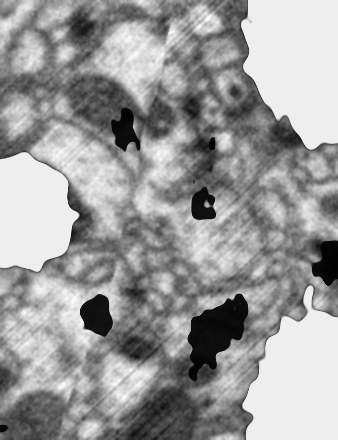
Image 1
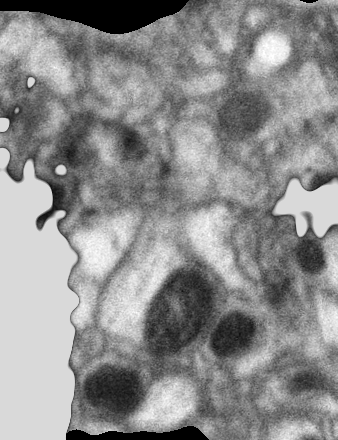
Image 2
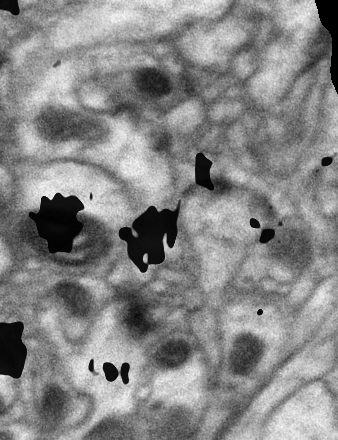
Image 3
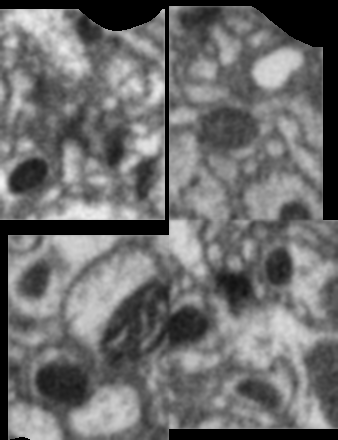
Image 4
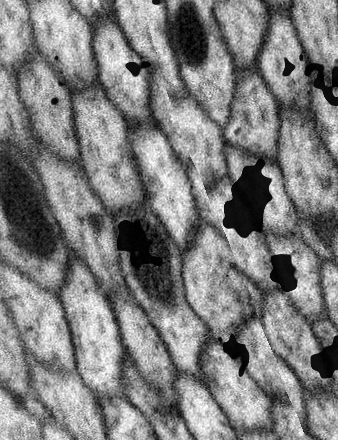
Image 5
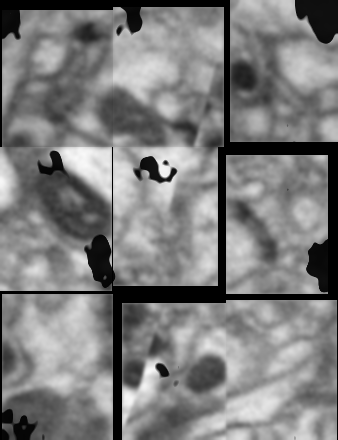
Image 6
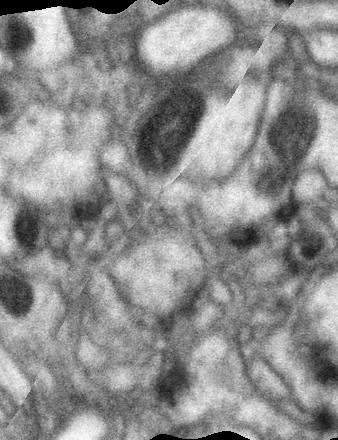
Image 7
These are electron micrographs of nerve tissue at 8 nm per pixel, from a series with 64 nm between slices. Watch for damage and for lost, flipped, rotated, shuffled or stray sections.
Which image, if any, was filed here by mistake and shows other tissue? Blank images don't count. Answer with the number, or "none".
5

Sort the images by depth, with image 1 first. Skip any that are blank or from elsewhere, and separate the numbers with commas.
1, 7, 6, 3, 4, 2

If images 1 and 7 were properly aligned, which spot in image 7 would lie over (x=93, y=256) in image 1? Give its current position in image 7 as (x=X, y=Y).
(x=128, y=172)

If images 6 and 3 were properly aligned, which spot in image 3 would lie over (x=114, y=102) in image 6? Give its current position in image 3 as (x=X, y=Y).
(x=47, y=117)

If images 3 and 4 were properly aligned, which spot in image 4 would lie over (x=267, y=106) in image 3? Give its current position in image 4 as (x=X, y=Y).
(x=105, y=82)

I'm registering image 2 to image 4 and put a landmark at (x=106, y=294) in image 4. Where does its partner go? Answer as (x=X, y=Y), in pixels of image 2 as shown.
(x=135, y=294)

